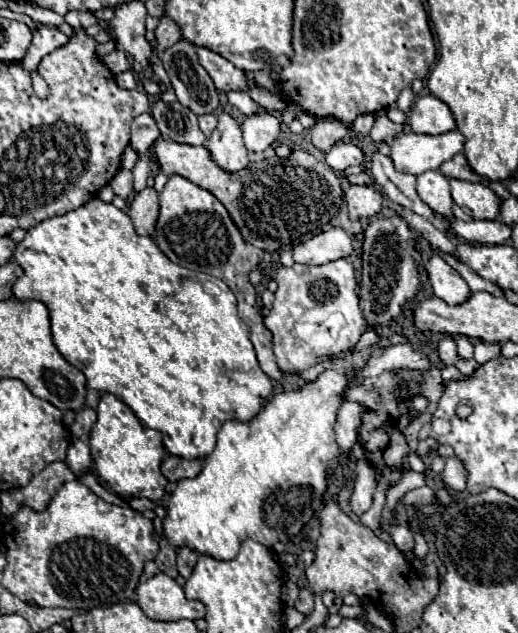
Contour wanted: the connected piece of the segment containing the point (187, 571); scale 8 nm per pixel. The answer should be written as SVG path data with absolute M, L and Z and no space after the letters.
M183 546L183 548L177 548L177 570L183 578L189 578L193 568L195 568L195 562L197 562L197 552Z

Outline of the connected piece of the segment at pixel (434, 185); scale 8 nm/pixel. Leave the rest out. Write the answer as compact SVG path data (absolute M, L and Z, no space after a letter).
M429 170L429 172L421 174L417 178L417 192L419 192L421 200L425 200L441 216L453 214L451 212L451 206L453 206L451 186L449 186L449 180L441 172Z

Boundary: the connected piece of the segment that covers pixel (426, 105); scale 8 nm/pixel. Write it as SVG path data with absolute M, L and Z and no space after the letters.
M433 94L415 100L407 122L417 134L445 134L455 128L453 112Z

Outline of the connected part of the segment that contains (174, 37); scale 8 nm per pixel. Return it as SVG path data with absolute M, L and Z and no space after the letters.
M161 16L161 22L159 22L157 30L155 30L155 36L157 36L159 48L165 50L165 48L173 46L177 40L181 40L181 28L169 16Z

